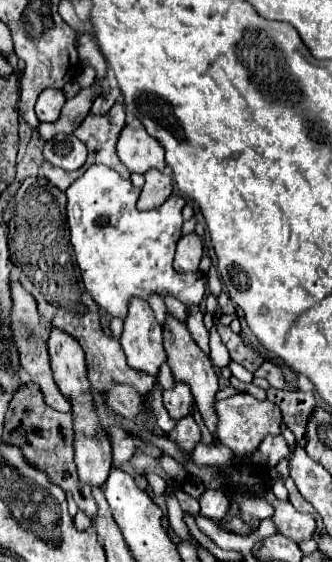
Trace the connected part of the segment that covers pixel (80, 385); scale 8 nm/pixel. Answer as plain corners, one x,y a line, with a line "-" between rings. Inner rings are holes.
52,329
50,339
48,339
48,351
50,351
50,363
52,363
52,373
58,389
62,395
72,403
72,415
74,415
74,461
78,467
78,475
82,483
88,483
92,487
104,485
108,479
108,471
112,465
112,453
110,453
110,437
100,425
98,413
94,409
94,395
90,381
86,377
86,361
84,361
84,351
76,339
66,335
60,329

